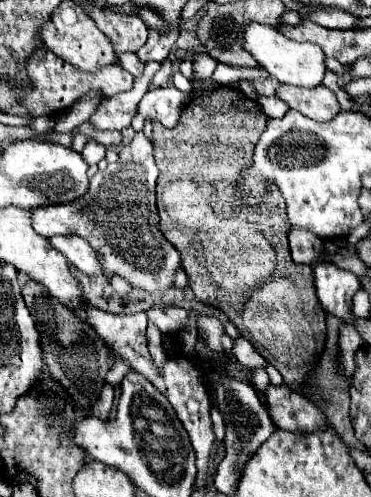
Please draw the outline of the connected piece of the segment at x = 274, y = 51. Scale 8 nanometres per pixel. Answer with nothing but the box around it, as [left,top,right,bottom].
[243,23,325,87]

